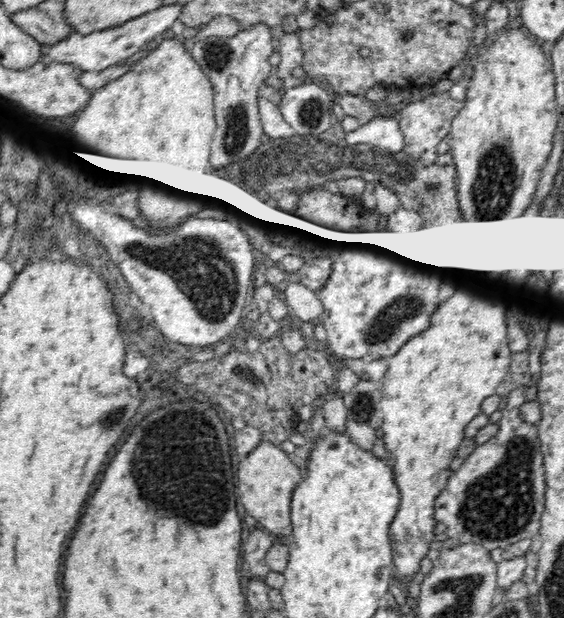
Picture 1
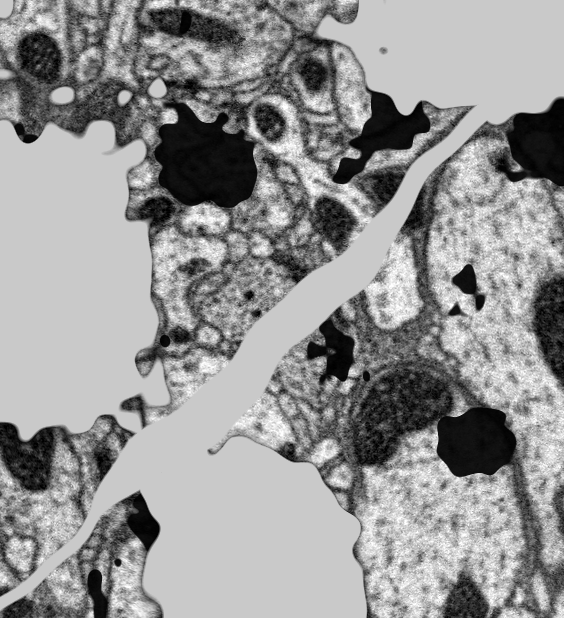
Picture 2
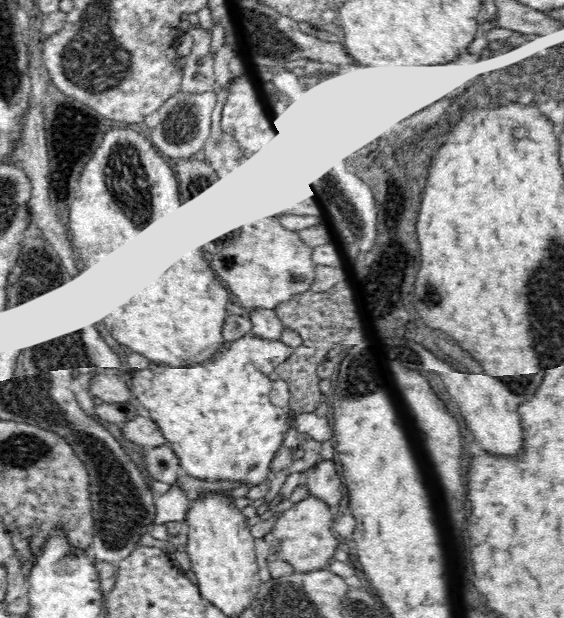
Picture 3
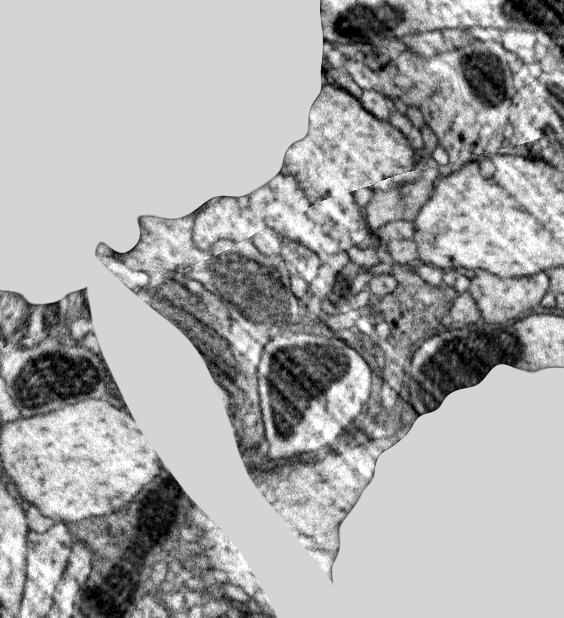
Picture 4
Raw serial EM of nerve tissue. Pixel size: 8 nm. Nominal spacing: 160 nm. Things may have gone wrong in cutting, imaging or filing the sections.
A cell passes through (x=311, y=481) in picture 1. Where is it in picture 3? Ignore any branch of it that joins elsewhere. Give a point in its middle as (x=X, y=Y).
(x=213, y=404)

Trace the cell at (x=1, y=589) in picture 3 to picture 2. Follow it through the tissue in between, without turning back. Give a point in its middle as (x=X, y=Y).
(x=18, y=552)

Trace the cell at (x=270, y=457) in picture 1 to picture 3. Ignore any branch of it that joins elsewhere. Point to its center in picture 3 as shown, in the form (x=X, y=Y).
(x=306, y=545)

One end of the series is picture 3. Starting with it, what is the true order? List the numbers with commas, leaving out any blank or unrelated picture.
3, 2, 4, 1

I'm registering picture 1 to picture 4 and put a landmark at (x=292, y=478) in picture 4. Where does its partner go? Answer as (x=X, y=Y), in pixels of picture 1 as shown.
(x=101, y=257)

